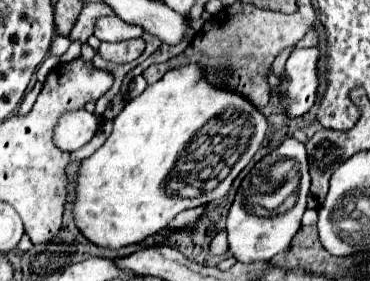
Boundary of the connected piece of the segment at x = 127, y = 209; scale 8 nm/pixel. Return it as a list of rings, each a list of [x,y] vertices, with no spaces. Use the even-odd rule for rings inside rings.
[[[184,65],[178,69],[170,69],[164,73],[164,77],[160,81],[156,81],[156,85],[146,87],[146,91],[134,99],[130,99],[126,103],[126,107],[120,111],[120,115],[114,119],[114,129],[110,133],[110,137],[106,139],[106,143],[88,159],[84,159],[84,163],[80,165],[80,175],[78,175],[78,199],[76,199],[76,207],[74,207],[74,215],[76,215],[76,225],[80,227],[80,231],[84,233],[84,237],[88,237],[88,241],[96,243],[96,245],[104,245],[104,247],[124,247],[130,243],[140,243],[144,241],[148,235],[164,229],[168,225],[168,221],[172,221],[178,213],[186,211],[186,209],[194,209],[200,205],[208,205],[212,201],[224,199],[232,181],[238,177],[238,173],[252,161],[254,153],[262,147],[262,143],[266,141],[266,133],[268,133],[268,121],[266,117],[260,113],[260,109],[250,103],[244,95],[240,95],[236,89],[228,89],[228,87],[218,87],[212,85],[206,77],[206,69],[202,65]]]

